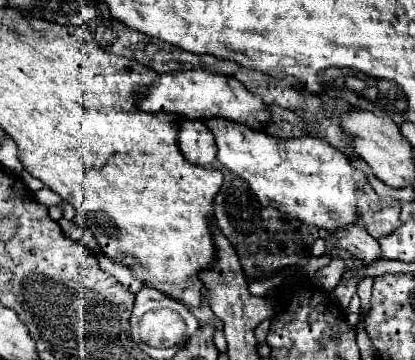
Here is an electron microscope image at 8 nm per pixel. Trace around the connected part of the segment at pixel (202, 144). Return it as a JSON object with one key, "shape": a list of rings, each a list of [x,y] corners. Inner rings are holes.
{"shape":[[[179,120],[177,144],[181,154],[197,166],[211,166],[215,162],[217,156],[215,138],[203,122]]]}

